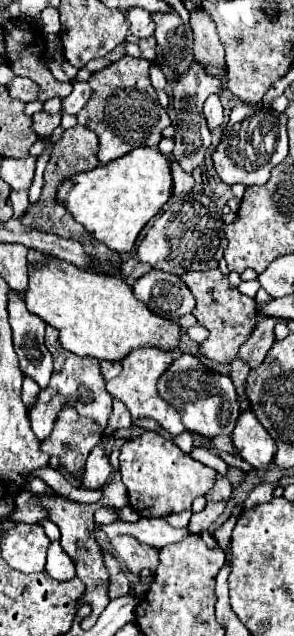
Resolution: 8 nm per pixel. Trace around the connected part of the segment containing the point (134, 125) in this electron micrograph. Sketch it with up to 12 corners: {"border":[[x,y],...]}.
{"border":[[126,55],[88,79],[76,117],[102,165],[158,149],[170,117],[146,59]]}

